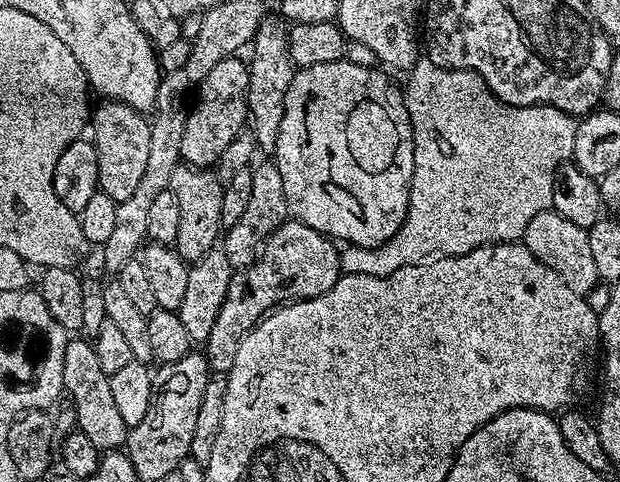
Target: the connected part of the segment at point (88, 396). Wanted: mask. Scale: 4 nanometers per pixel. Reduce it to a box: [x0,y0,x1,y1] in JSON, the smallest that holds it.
[63,336,130,452]

